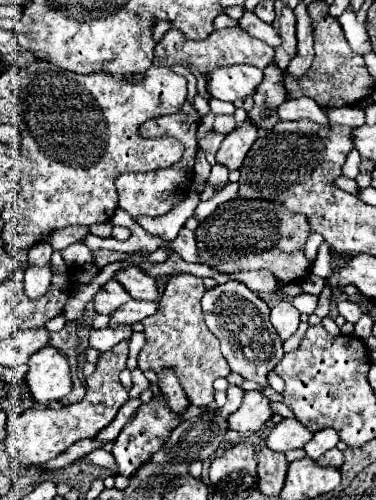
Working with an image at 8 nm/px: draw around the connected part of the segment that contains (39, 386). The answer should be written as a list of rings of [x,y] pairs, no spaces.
[[[46,346],[30,356],[26,384],[36,404],[48,404],[50,400],[62,400],[72,390],[70,364],[56,348]]]

